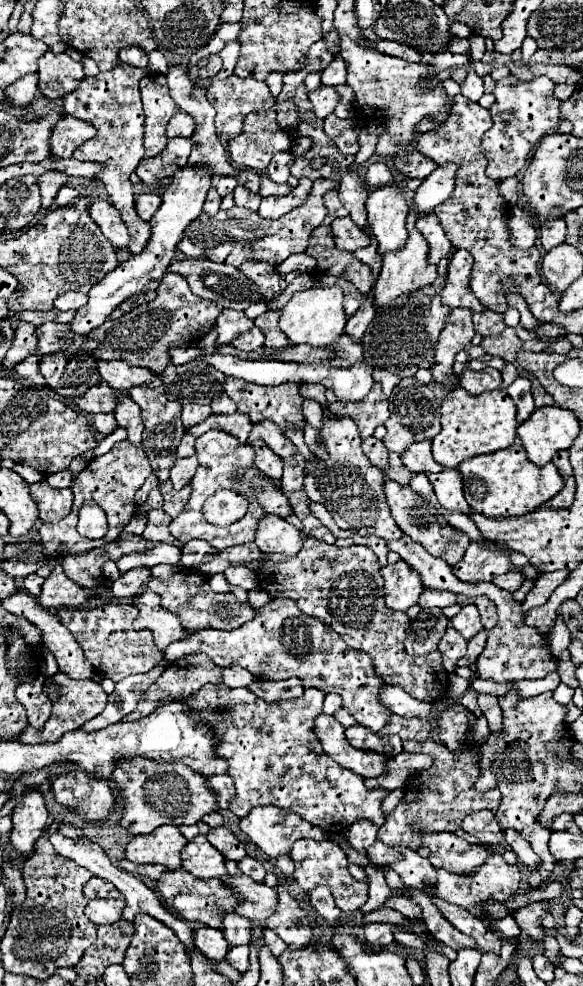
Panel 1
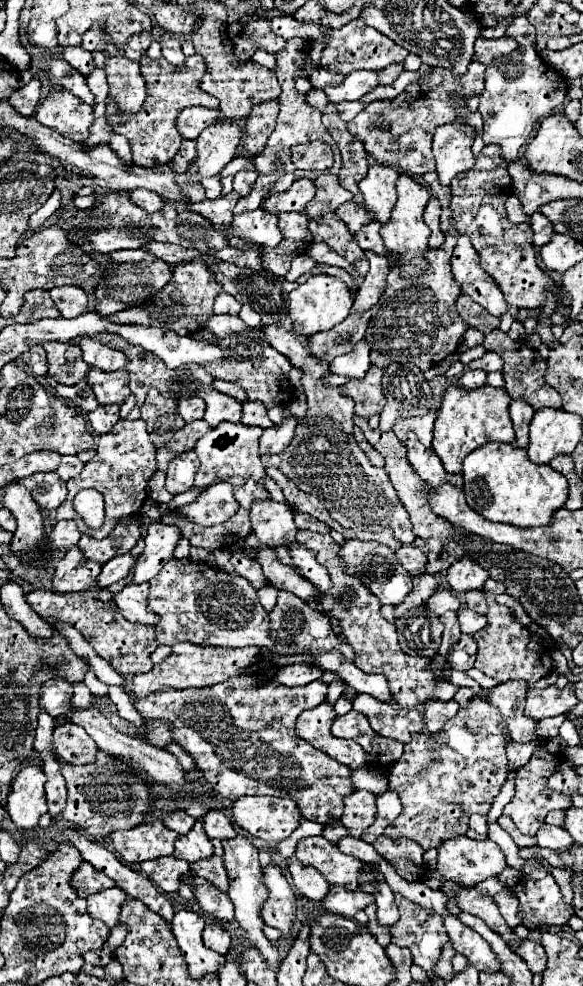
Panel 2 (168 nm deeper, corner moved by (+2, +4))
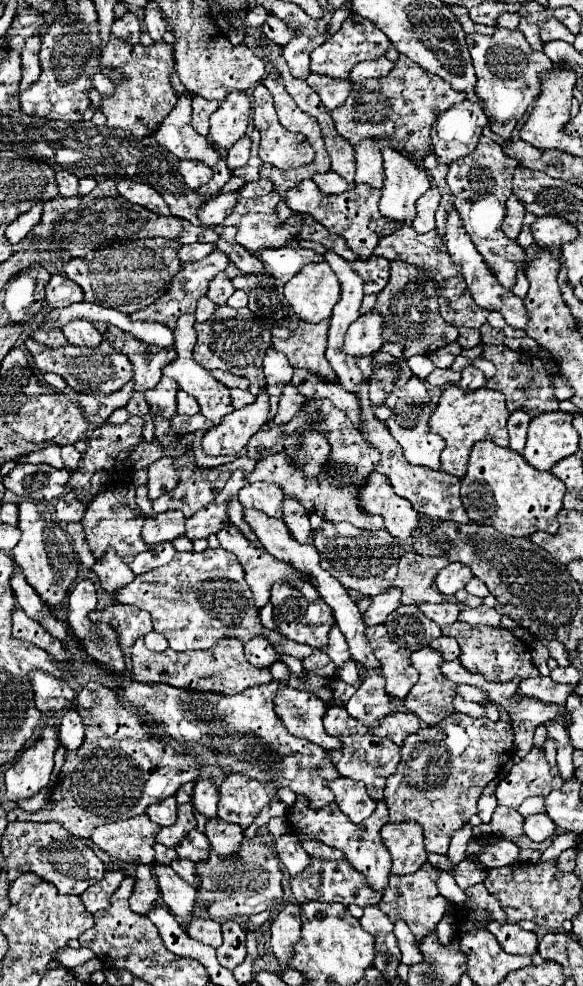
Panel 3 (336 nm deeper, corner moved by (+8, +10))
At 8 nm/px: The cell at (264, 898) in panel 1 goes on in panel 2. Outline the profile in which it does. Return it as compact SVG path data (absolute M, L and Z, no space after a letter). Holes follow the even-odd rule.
M212 855L210 859L200 859L198 863L190 863L190 871L194 871L196 875L208 879L210 883L214 883L220 891L228 891L228 875L224 869L224 863L220 857Z

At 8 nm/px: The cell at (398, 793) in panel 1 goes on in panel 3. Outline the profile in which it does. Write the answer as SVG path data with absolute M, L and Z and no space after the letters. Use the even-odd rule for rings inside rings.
M298 797L296 803L292 807L288 807L288 823L290 827L296 831L298 839L300 837L312 837L318 839L330 847L340 849L348 863L366 877L366 883L370 889L374 891L384 891L388 887L388 877L390 877L390 857L388 851L384 849L382 841L380 841L380 827L388 823L388 807L384 801L376 801L376 811L372 813L372 817L368 817L362 823L352 823L348 821L348 817L344 817L344 813L338 809L336 803L326 805L324 809L308 809L308 803L304 801L304 797Z

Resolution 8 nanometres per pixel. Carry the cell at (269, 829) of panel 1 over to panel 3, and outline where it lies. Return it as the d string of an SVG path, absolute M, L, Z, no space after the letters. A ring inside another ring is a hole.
M240 775L226 777L220 785L218 817L246 829L266 805L278 801L276 793L278 789L274 785L260 785L258 781Z

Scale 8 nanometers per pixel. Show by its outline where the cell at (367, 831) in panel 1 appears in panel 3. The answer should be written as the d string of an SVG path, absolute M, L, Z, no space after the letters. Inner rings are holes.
M338 777L328 785L336 797L336 803L340 811L352 821L352 823L362 823L372 815L376 809L374 801L368 797L364 783L352 781L348 777Z

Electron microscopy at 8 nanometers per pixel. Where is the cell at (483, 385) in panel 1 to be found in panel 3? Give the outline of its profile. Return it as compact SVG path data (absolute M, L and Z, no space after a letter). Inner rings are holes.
M468 365L462 369L462 379L460 379L460 387L466 389L466 391L474 391L474 389L480 389L486 385L486 379L484 379L484 373L478 371L474 365Z

